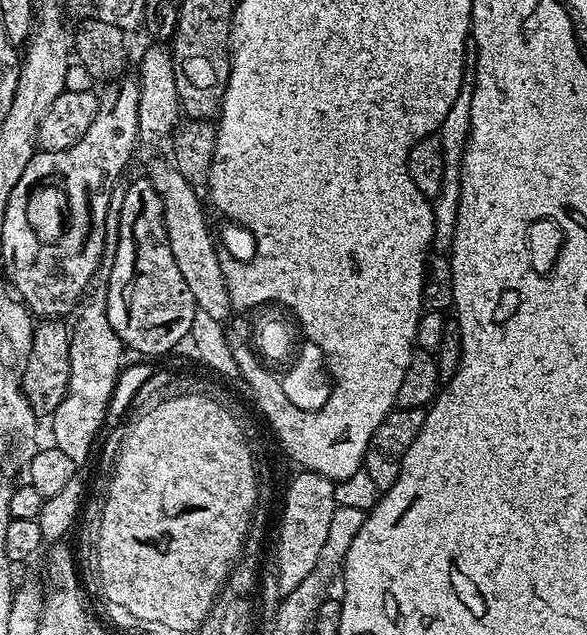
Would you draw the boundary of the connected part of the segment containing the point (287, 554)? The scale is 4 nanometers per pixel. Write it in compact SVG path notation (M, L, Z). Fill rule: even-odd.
M305 470L297 474L299 476L292 477L290 485L286 488L286 497L282 500L282 521L278 524L278 588L282 594L296 590L296 586L300 586L300 582L304 582L308 574L312 574L320 558L320 550L324 550L324 542L328 542L328 525L332 522L332 514L336 507L335 481Z

